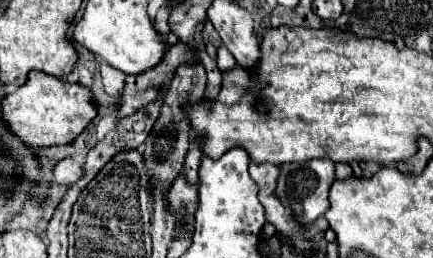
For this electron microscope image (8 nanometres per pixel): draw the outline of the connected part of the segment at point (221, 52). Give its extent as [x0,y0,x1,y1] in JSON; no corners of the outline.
[216,46,236,72]

